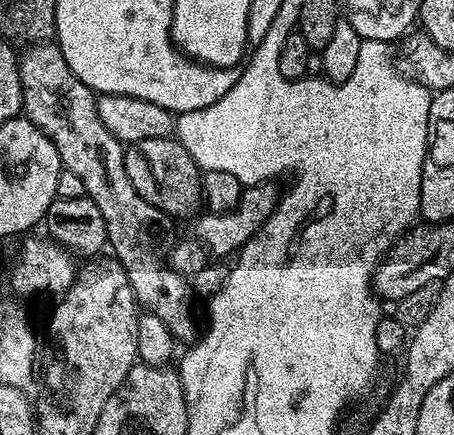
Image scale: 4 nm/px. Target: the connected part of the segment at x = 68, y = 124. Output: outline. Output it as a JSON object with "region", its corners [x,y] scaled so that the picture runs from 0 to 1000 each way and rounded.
{"region":[[[93,97],[57,108],[44,122],[37,149],[42,152],[42,189],[51,198],[51,267],[62,283],[79,290],[130,345],[137,386],[156,391],[183,416],[187,448],[209,474],[218,474],[218,492],[227,492],[227,510],[236,520],[236,561],[247,586],[275,614],[280,639],[293,660],[293,674],[304,701],[317,715],[341,722],[368,759],[377,759],[383,784],[425,786],[438,770],[434,736],[425,729],[425,680],[416,674],[419,646],[410,637],[385,630],[361,595],[355,598],[337,582],[337,568],[355,552],[355,531],[363,524],[368,499],[352,487],[324,455],[306,455],[297,428],[289,428],[289,409],[280,409],[275,389],[275,340],[264,322],[256,322],[227,290],[214,251],[216,223],[170,172],[148,152],[132,108],[117,97]]]}

